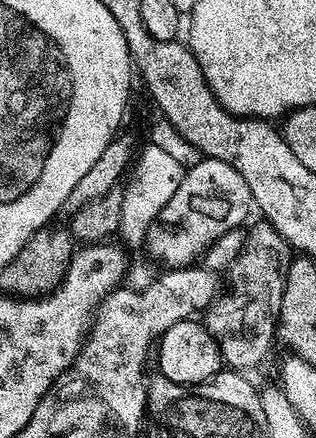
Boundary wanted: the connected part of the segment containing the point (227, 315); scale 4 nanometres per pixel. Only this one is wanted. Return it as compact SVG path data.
M265 219L258 221L252 230L247 230L244 250L230 266L232 294L221 296L206 317L207 324L214 330L223 364L232 371L254 368L267 355L272 341L274 345L278 320L274 306L284 291L288 264L294 259L288 240L273 227L272 222Z

